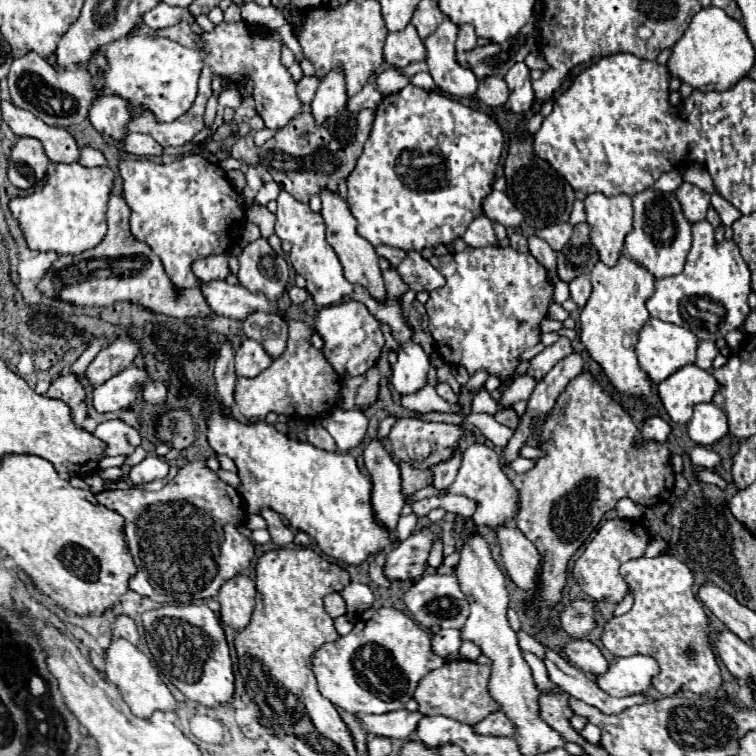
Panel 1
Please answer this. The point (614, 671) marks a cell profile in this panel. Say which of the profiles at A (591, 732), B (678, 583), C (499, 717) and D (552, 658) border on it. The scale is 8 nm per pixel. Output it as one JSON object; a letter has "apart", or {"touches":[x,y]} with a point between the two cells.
{"A":"apart","B":{"touches":[651,657]},"C":"apart","D":{"touches":[618,696]}}

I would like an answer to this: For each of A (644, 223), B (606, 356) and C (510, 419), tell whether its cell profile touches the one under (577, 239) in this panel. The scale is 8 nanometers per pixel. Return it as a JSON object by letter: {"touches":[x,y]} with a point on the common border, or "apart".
{"A":"apart","B":{"touches":[593,267]},"C":"apart"}

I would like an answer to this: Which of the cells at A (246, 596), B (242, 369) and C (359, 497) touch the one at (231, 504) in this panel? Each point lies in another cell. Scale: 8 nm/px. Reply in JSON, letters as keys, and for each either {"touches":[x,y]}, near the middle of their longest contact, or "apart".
{"A":{"touches":[228,579]},"B":"apart","C":{"touches":[243,501]}}

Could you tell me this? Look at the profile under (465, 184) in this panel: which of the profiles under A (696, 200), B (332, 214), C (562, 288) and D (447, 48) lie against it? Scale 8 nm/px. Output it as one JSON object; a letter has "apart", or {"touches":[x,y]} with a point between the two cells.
{"A":"apart","B":{"touches":[356,225]},"C":"apart","D":{"touches":[450,94]}}

